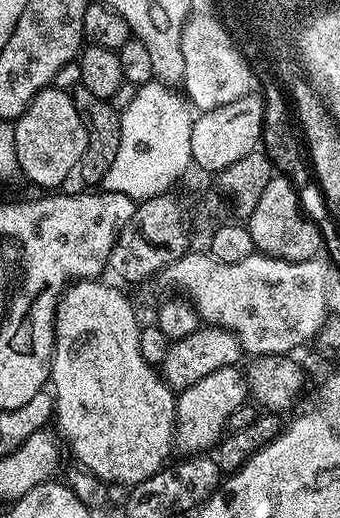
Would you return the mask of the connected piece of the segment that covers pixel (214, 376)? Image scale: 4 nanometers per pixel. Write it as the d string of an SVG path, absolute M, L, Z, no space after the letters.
M233 366L217 368L217 372L209 372L209 376L197 380L197 384L178 391L175 400L174 445L178 449L180 446L187 456L210 451L223 438L229 416L233 416L235 409L244 405L248 398L244 371Z

